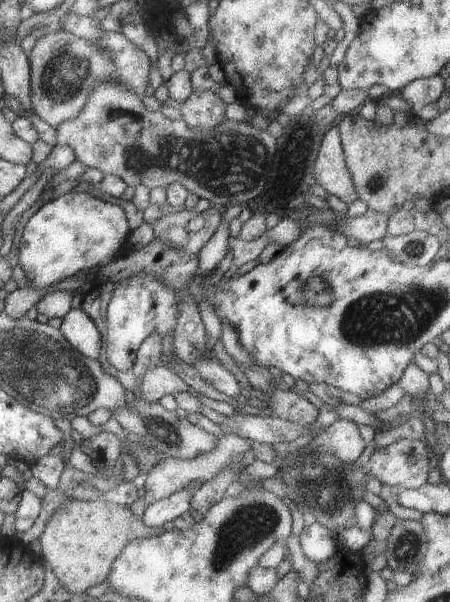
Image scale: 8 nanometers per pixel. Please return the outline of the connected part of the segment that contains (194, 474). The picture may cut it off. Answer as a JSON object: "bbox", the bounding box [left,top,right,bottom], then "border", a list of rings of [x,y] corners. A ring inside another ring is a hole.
{"bbox":[143,431,255,506],"border":[[[225,431],[224,434],[218,438],[217,442],[211,450],[205,454],[197,454],[194,458],[180,460],[179,458],[164,457],[163,460],[158,461],[153,465],[153,468],[146,474],[144,483],[143,500],[146,506],[153,504],[153,502],[160,501],[165,497],[181,490],[185,484],[192,481],[205,481],[213,478],[221,468],[225,468],[227,464],[231,464],[233,460],[243,462],[243,464],[251,465],[255,459],[255,454],[251,450],[251,442],[247,442],[245,438],[240,438],[233,434],[233,432]]]}

